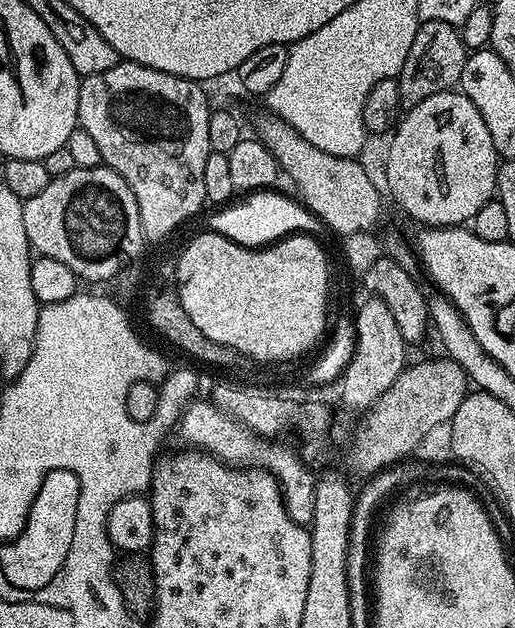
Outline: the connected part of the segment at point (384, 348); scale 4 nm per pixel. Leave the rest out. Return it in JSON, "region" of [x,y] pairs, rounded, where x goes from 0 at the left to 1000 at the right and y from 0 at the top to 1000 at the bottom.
{"region":[[[726,471],[711,473],[709,478],[685,503],[691,548],[685,567],[658,604],[668,643],[691,656],[718,651],[742,624],[763,611],[790,581],[786,570],[794,557],[792,546],[773,527],[771,510],[765,508],[763,497],[755,495],[755,487]]]}

